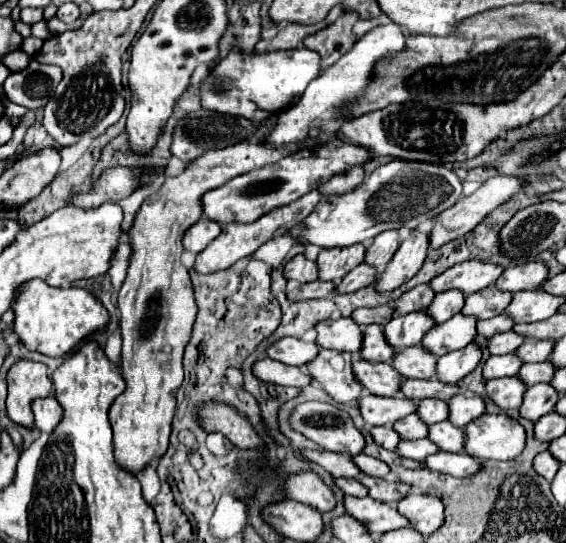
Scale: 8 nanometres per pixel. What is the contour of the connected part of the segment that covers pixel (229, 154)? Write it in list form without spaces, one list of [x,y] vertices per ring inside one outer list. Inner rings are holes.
[[[265,128],[237,146],[205,152],[177,176],[165,176],[159,190],[147,196],[135,214],[135,222],[129,230],[133,254],[117,298],[123,334],[121,370],[127,388],[109,408],[115,460],[133,474],[147,466],[151,458],[163,456],[169,446],[171,420],[177,404],[175,392],[183,384],[183,350],[191,338],[197,316],[189,270],[181,264],[181,238],[185,230],[201,218],[201,196],[207,190],[223,186],[223,182],[229,182],[247,170],[275,164],[279,158],[295,152],[295,146],[289,144],[279,150],[265,148],[261,146],[263,136]]]

